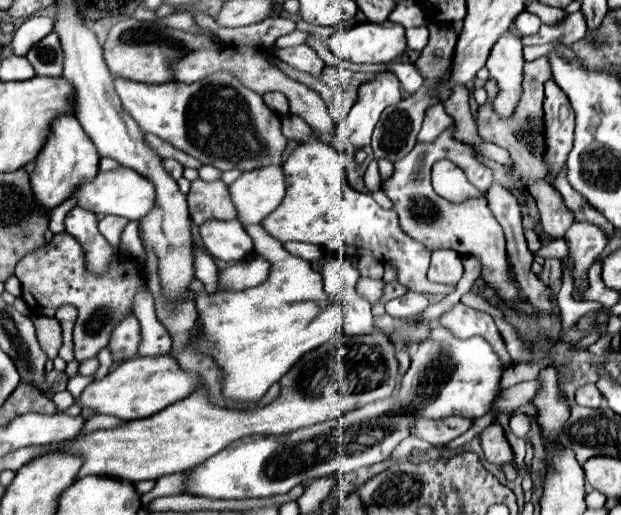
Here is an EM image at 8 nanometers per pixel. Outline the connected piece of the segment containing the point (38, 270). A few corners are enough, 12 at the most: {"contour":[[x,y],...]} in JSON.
{"contour":[[60,232],[18,262],[32,314],[74,304],[74,358],[94,358],[144,288],[136,256],[86,268]]}

